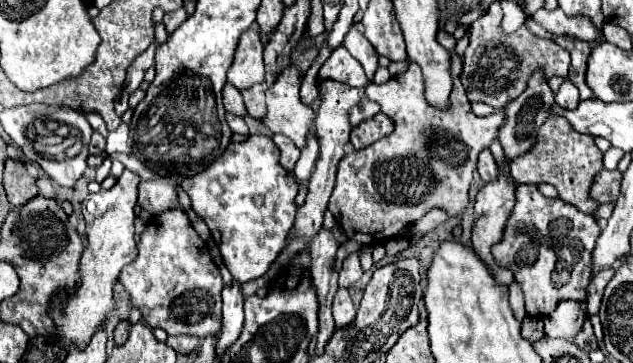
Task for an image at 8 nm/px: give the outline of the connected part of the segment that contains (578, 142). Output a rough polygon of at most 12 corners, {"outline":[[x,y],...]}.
{"outline":[[551,115],[537,149],[511,163],[515,183],[549,183],[595,215],[603,153]]}

